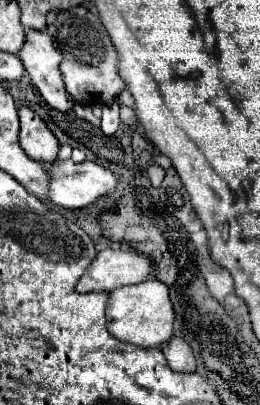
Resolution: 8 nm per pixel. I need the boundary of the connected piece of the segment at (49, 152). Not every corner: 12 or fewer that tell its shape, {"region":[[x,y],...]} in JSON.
{"region":[[19,106],[21,148],[51,164],[57,138],[29,106]]}

